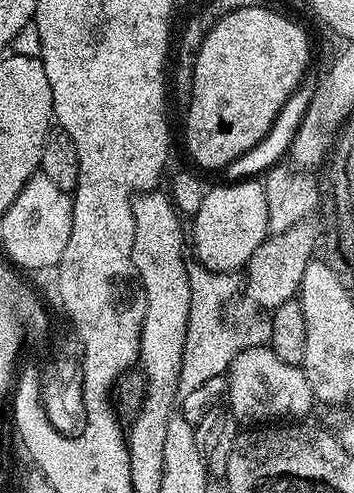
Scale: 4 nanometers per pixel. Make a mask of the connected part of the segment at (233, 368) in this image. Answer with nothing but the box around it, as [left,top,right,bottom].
[227,344,315,424]

